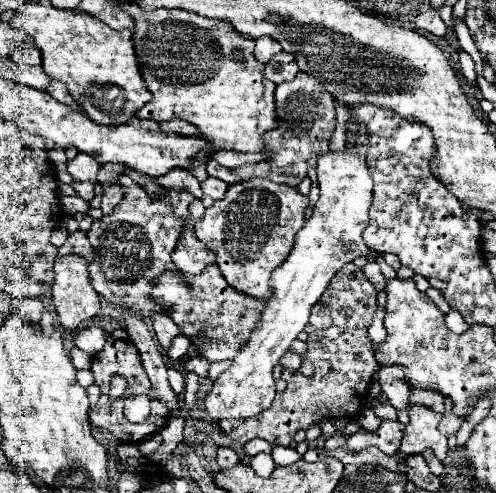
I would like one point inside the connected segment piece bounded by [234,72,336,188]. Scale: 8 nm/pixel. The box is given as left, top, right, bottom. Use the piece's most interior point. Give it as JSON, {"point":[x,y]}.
{"point":[305,110]}

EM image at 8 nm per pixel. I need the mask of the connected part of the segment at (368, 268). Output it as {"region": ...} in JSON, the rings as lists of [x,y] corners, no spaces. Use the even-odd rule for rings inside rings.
{"region":[[[368,262],[368,264],[362,268],[362,272],[364,272],[364,276],[376,286],[376,290],[384,290],[386,280],[384,280],[384,276],[382,276],[382,272],[380,272],[380,266],[378,266],[376,262]]]}

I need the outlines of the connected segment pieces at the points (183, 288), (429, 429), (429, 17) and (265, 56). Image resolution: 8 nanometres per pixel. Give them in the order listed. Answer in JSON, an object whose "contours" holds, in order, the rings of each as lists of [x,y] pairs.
{"contours":[[[[214,266],[204,268],[202,274],[194,278],[180,272],[162,272],[152,280],[150,294],[156,304],[164,306],[180,328],[180,334],[194,342],[196,354],[208,362],[232,360],[236,352],[240,352],[240,344],[248,340],[248,332],[252,332],[252,324],[256,324],[260,308],[264,308],[264,300],[252,300],[250,296],[240,296],[240,292],[228,288],[218,268],[214,274]]],[[[418,404],[410,406],[408,414],[410,414],[410,422],[406,426],[400,452],[404,456],[410,456],[410,454],[422,454],[426,448],[430,448],[436,454],[436,458],[444,462],[448,444],[446,444],[446,436],[440,434],[438,430],[438,422],[442,420],[442,414]]],[[[432,10],[422,12],[422,14],[414,20],[414,24],[416,24],[420,30],[426,30],[426,32],[436,34],[436,36],[440,36],[440,38],[446,34],[446,24],[442,22],[440,14],[438,14],[438,12],[432,12]]],[[[264,36],[264,38],[256,40],[256,46],[254,46],[254,58],[256,58],[258,62],[268,62],[268,60],[270,60],[274,54],[278,54],[280,50],[282,50],[282,46],[280,46],[276,40]]]]}

